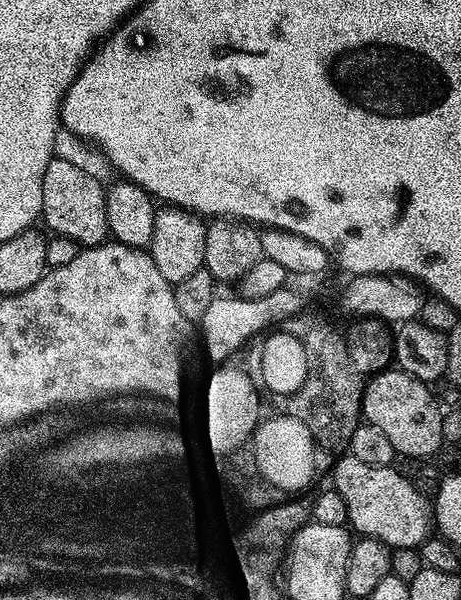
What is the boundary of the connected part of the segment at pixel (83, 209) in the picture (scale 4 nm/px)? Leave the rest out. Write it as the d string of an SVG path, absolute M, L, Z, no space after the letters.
M49 157L44 163L46 168L46 176L42 176L42 222L43 225L48 225L52 229L53 235L69 238L76 242L77 247L87 248L89 246L103 246L105 242L109 241L110 235L108 233L108 220L106 218L106 186L105 183L100 183L94 175L88 170L83 170L76 162L71 162L68 158L52 158Z

